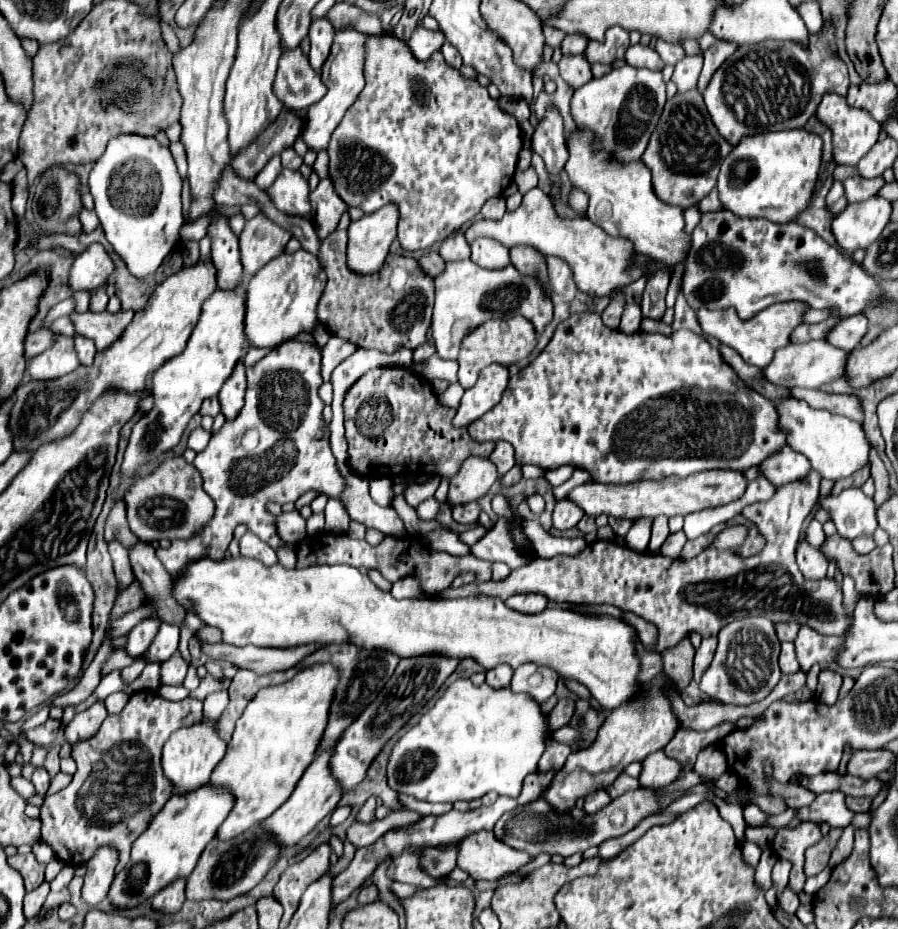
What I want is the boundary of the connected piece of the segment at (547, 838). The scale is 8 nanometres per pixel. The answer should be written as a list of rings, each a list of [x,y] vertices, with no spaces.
[[[636,788],[636,790],[624,792],[622,796],[614,798],[614,802],[610,802],[606,808],[602,808],[600,812],[596,812],[592,816],[584,816],[582,820],[576,820],[566,812],[558,814],[544,798],[538,798],[530,804],[524,804],[524,806],[518,806],[518,808],[506,812],[496,822],[494,834],[498,836],[498,840],[508,844],[510,848],[524,850],[530,856],[558,854],[562,858],[568,858],[572,854],[592,848],[592,846],[600,846],[604,840],[618,838],[618,836],[630,832],[644,818],[664,812],[672,802],[676,802],[682,796],[686,796],[686,790],[674,790],[674,792],[660,794],[656,788]]]

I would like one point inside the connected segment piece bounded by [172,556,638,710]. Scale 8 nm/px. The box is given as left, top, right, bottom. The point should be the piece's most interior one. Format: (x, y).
(250, 603)

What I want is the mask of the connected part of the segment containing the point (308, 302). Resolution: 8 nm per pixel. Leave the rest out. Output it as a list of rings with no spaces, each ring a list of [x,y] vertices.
[[[298,250],[294,254],[280,254],[258,270],[248,282],[246,298],[246,336],[252,346],[278,346],[300,332],[310,332],[316,322],[316,306],[326,286],[326,272],[320,260]]]

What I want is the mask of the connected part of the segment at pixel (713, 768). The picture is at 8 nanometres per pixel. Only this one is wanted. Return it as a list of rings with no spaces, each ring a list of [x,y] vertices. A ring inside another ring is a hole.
[[[712,744],[712,746],[704,748],[698,754],[694,770],[700,776],[706,776],[706,778],[718,778],[718,776],[722,776],[728,768],[726,768],[726,756],[722,756],[722,752],[720,752],[720,744]]]

